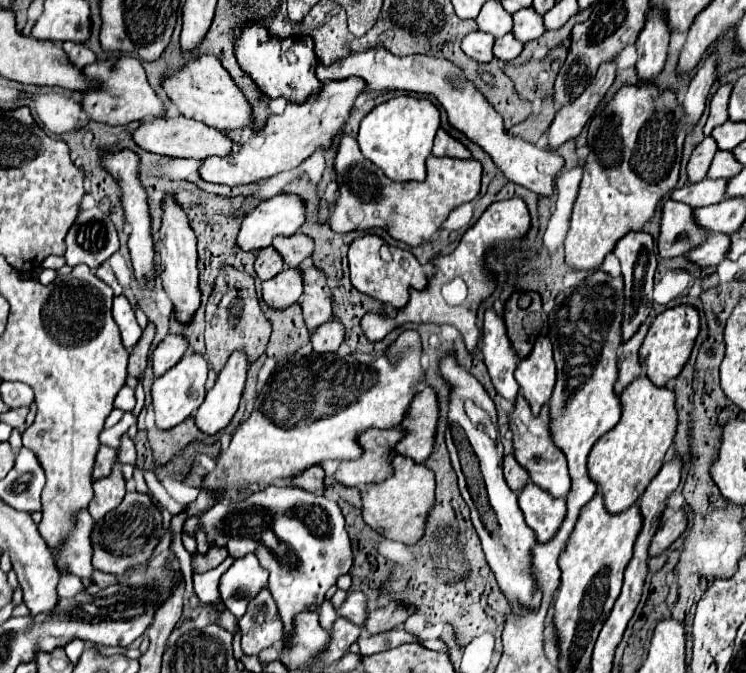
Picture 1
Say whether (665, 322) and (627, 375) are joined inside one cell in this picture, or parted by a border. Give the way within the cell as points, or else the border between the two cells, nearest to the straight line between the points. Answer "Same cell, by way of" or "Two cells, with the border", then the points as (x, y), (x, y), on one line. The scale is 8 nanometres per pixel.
Two cells, with the border (645, 374), (644, 365), (640, 363), (639, 350), (649, 331), (650, 321)

